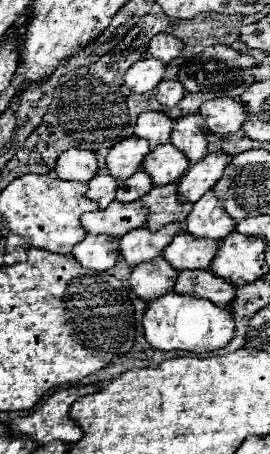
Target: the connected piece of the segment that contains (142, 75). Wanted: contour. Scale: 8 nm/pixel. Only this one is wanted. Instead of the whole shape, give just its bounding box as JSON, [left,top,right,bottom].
[125,56,165,94]

